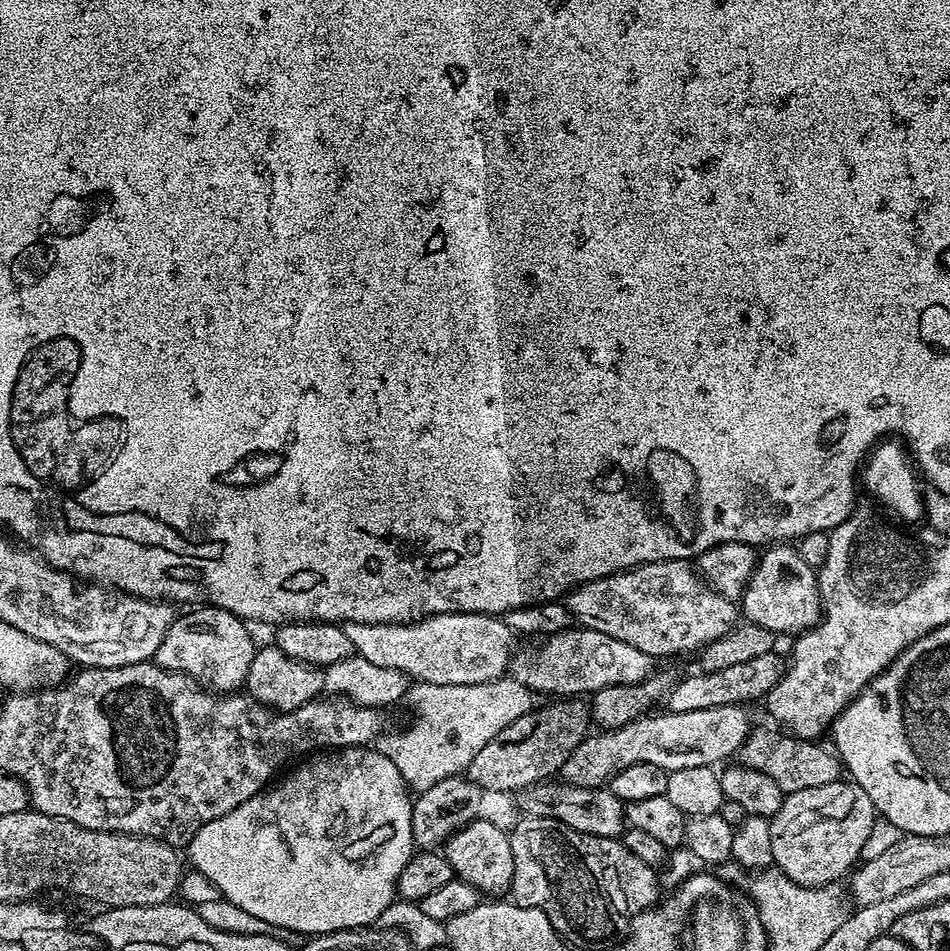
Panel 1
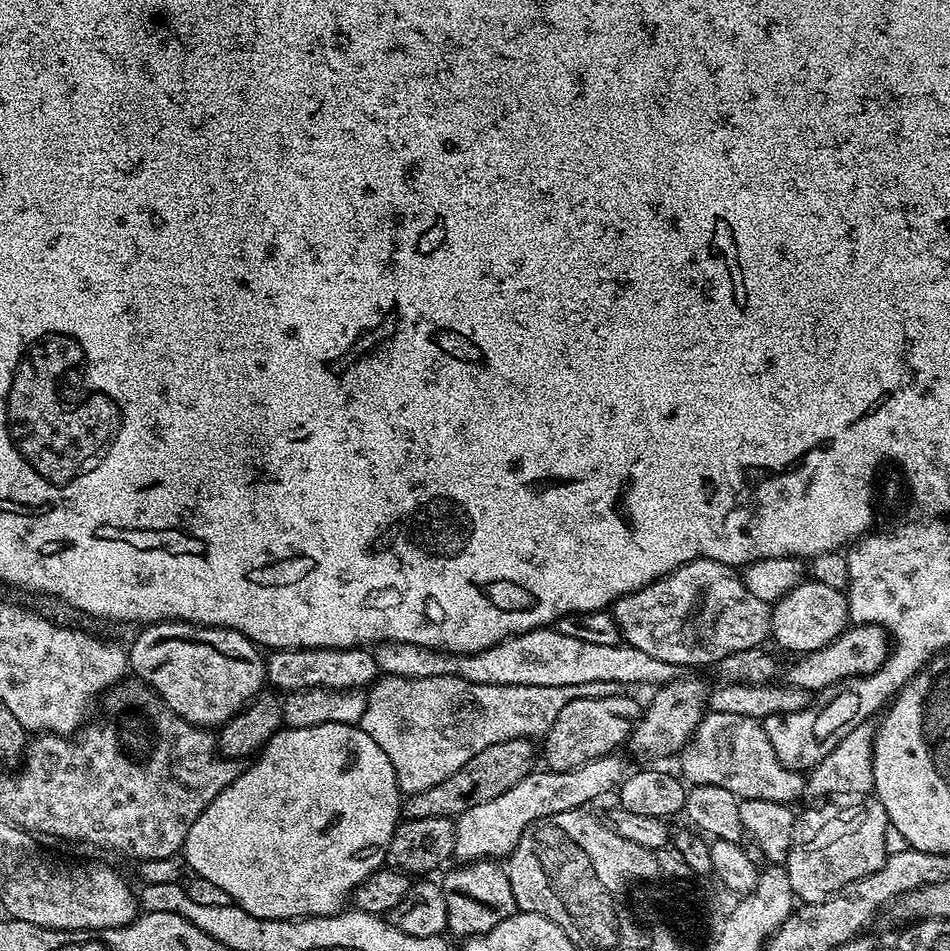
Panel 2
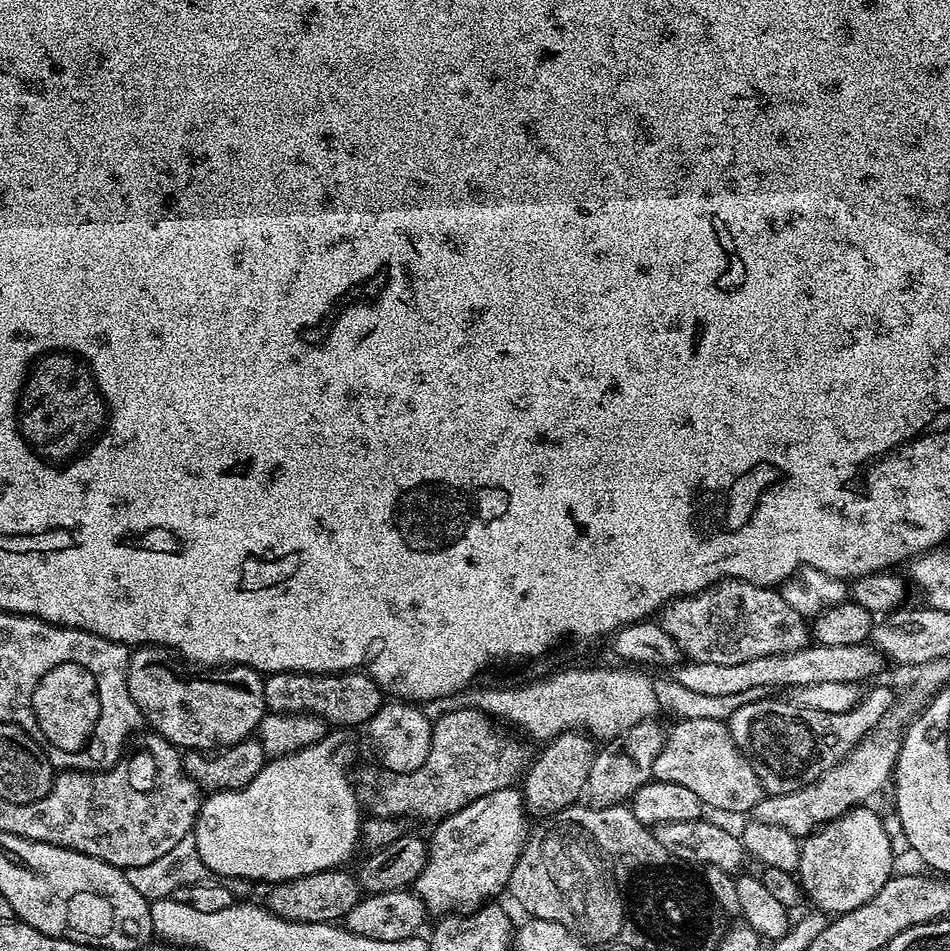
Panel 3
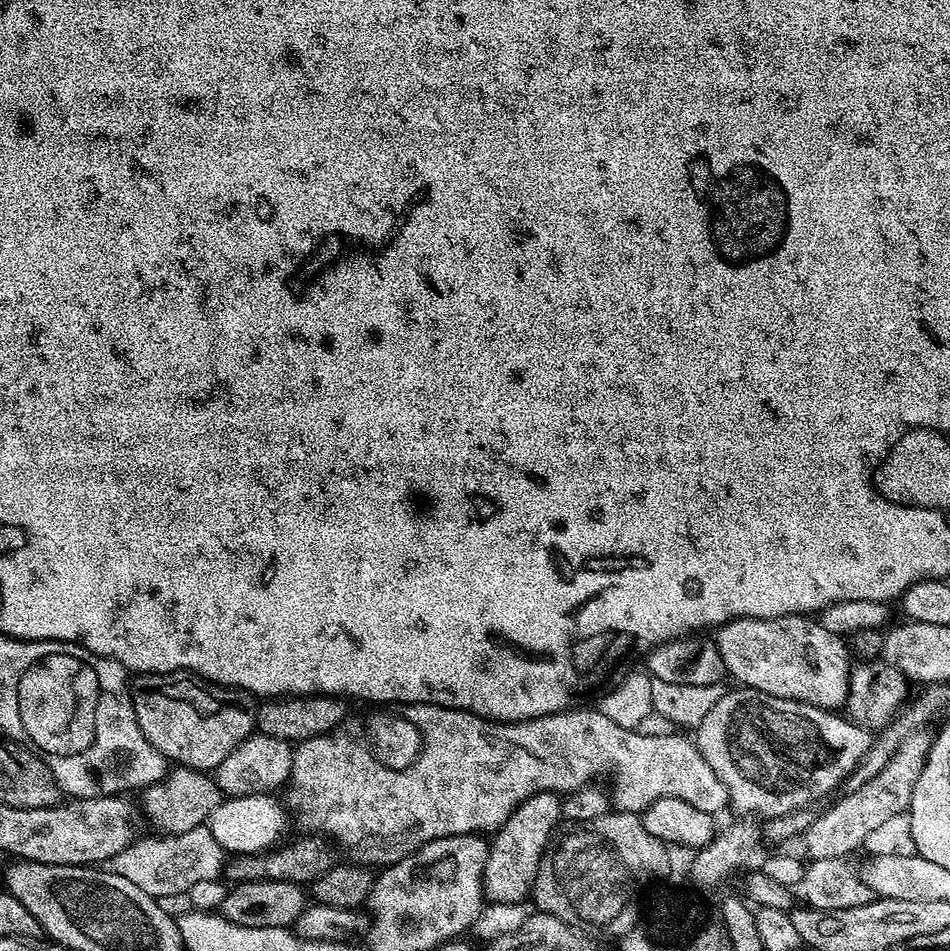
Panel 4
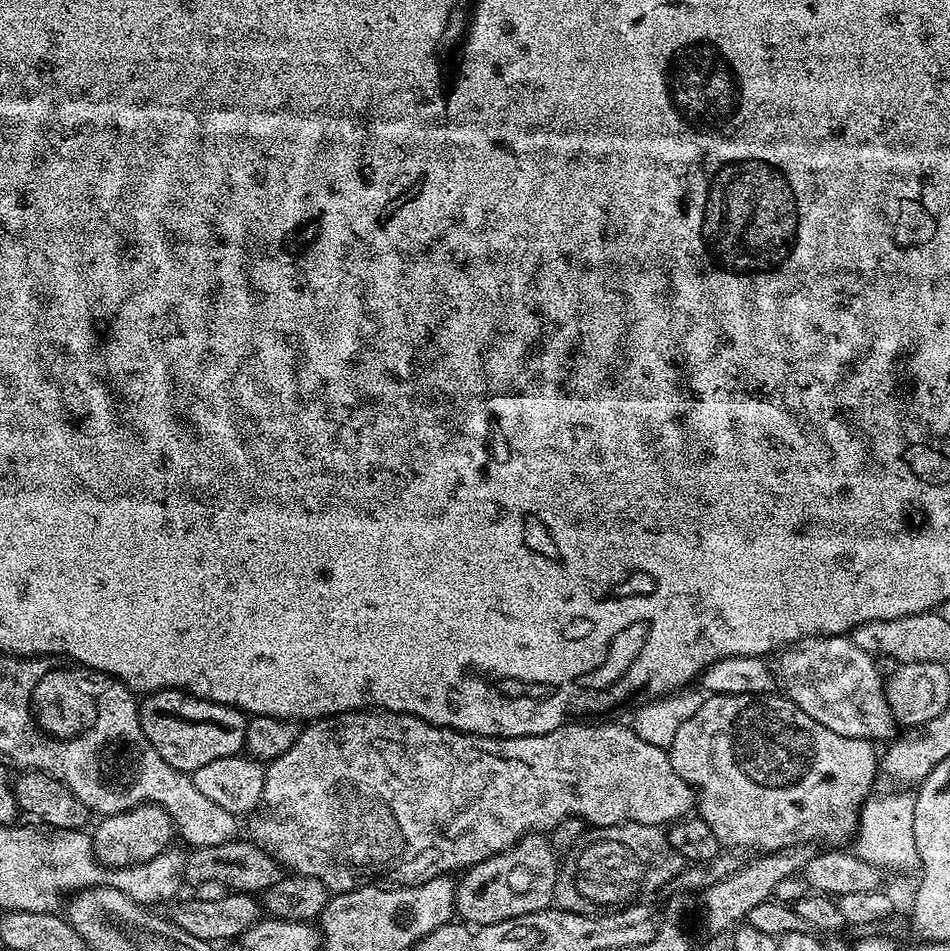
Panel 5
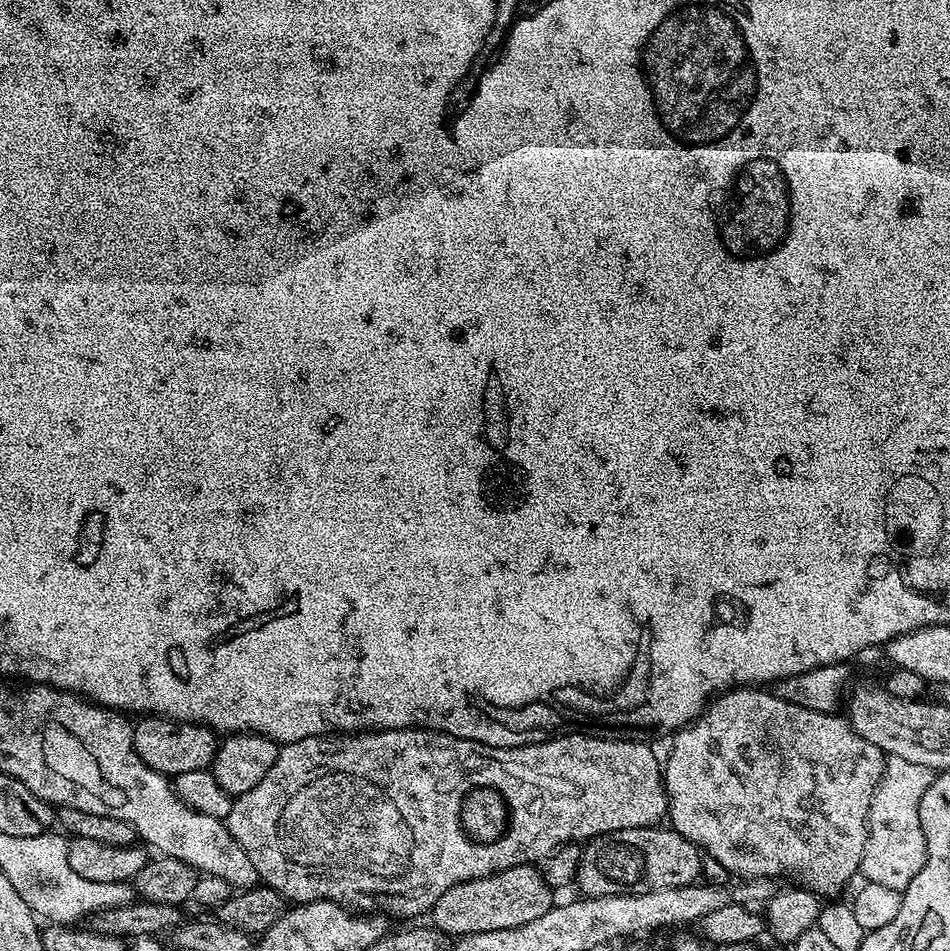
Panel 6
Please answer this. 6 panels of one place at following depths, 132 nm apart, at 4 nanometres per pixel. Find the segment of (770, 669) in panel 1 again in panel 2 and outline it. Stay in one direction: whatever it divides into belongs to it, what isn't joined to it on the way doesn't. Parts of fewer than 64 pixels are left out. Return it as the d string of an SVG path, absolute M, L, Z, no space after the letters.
M880 624L851 625L822 650L806 652L799 655L786 670L783 671L785 683L809 692L820 692L840 680L852 676L865 676L873 673L884 664L891 651L891 637L887 629Z

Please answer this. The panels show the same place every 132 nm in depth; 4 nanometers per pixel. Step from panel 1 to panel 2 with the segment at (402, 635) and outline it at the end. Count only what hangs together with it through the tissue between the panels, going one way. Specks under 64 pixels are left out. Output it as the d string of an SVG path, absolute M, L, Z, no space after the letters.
M552 626L519 632L516 636L499 640L486 650L467 654L440 652L437 648L391 642L375 645L374 651L383 675L408 679L452 675L468 679L470 683L518 686L575 686L586 682L612 682L619 686L625 684L661 686L677 679L682 672L677 664L662 662L662 658L654 658L629 644L621 642L614 646L598 646L595 642L582 642L579 638L558 634Z

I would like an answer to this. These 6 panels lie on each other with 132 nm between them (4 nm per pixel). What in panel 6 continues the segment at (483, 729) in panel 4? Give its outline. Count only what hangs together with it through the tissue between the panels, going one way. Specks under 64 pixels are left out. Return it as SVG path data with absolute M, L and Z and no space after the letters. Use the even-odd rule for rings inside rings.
M382 728L379 730L369 730L366 732L353 732L351 734L329 734L326 736L315 736L314 738L302 738L298 742L290 742L281 747L278 754L278 762L274 762L274 766L270 769L270 774L266 774L266 778L262 778L262 782L258 782L258 786L254 786L254 790L250 790L246 794L235 797L232 801L232 809L226 821L230 834L234 838L234 842L238 842L238 846L242 846L242 850L246 850L246 854L250 858L250 862L254 862L256 867L257 877L267 887L274 889L284 897L285 901L295 902L296 904L309 904L315 900L332 900L335 904L342 904L349 910L355 910L360 914L372 914L379 910L381 913L392 916L420 916L431 913L434 902L438 902L438 898L442 898L442 894L446 894L446 890L450 890L450 886L458 886L462 882L470 882L474 878L486 878L490 874L498 874L502 870L510 870L510 866L522 866L523 864L536 864L537 862L544 862L557 849L560 849L565 844L573 842L587 842L595 840L597 836L604 836L608 832L617 832L618 830L630 830L631 828L651 828L659 825L661 821L668 815L668 791L664 789L664 774L662 767L654 760L651 750L647 743L640 740L605 740L602 736L589 736L582 732L574 732L571 734L561 734L553 736L551 740L543 740L541 744L527 744L526 746L518 746L517 748L495 748L494 746L486 746L479 744L473 740L463 740L462 738L454 738L446 735L445 732L431 732L428 728ZM472 782L486 782L490 786L494 786L494 796L496 798L504 798L504 796L516 796L520 794L520 816L516 818L518 822L514 822L514 832L508 832L504 836L504 840L496 846L474 846L466 840L466 836L462 834L458 824L464 822L478 822L484 816L478 816L478 812L474 808L482 808L482 806L472 806L468 804L468 784Z

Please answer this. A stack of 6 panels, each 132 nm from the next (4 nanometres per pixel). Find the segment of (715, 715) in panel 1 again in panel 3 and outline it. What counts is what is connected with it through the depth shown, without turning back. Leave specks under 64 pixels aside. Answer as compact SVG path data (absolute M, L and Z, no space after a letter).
M509 786L502 790L494 790L474 802L470 802L462 810L443 817L435 825L432 840L427 841L428 864L418 874L414 891L424 902L429 913L452 914L457 910L471 910L479 908L481 904L496 898L499 892L503 893L510 882L510 874L520 857L530 833L529 817L524 811L524 797L521 789Z

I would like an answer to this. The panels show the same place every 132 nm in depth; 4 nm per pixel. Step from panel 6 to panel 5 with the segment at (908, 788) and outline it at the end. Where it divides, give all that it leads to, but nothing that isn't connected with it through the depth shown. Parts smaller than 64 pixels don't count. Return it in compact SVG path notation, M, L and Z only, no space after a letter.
M908 790L888 792L885 796L871 795L860 809L860 823L856 825L854 851L858 858L870 862L875 868L897 868L904 872L920 863L918 846L914 842L914 806L916 797Z

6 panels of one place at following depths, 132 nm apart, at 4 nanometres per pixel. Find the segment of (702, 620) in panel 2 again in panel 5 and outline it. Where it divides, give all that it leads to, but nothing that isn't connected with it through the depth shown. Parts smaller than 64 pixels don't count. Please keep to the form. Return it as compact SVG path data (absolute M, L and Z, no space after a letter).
M851 635L810 636L807 640L789 644L775 657L774 668L778 673L779 687L784 687L783 695L810 714L814 722L822 722L826 730L834 730L834 734L842 734L842 738L862 738L873 742L888 742L897 735L898 721L888 705L885 677L878 674L874 657L854 646Z

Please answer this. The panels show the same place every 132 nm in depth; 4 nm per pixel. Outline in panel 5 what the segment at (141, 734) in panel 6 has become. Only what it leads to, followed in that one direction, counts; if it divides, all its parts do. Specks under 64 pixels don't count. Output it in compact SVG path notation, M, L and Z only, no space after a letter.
M179 688L147 693L139 701L140 725L154 750L180 772L193 773L214 758L238 756L245 751L249 717L238 708L191 696Z

